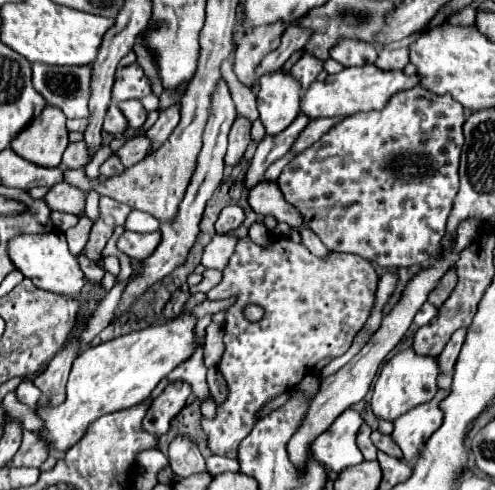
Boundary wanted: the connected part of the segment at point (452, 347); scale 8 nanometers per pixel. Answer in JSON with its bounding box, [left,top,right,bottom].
[438,329,466,373]

